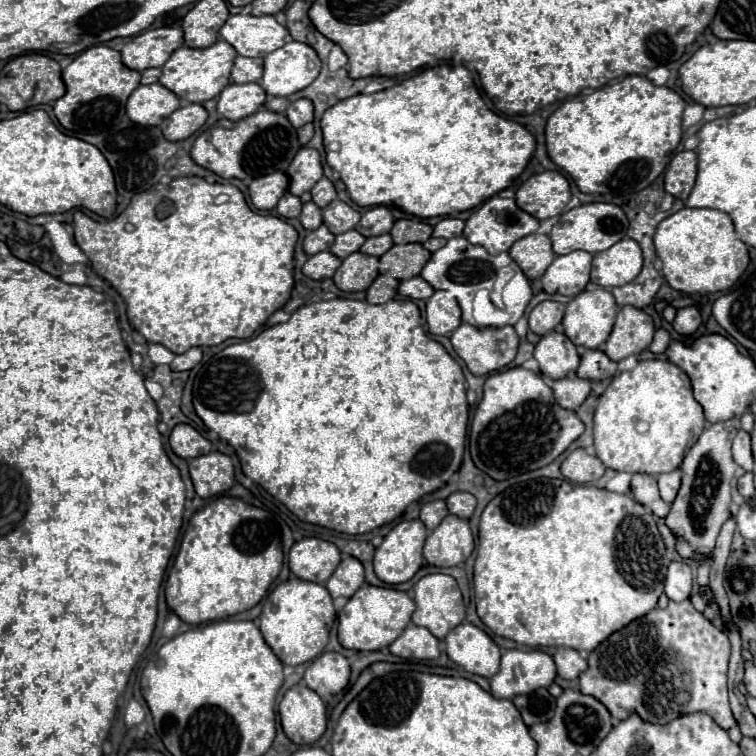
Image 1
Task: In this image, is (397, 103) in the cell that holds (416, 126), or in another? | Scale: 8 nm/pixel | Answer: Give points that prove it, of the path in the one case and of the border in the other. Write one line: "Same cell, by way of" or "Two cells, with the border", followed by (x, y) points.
Same cell, by way of (386, 116)

